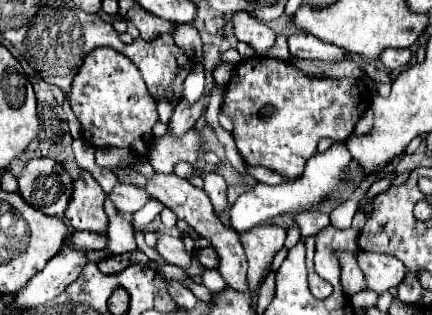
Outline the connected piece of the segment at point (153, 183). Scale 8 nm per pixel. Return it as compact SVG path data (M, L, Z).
M123 167L113 169L113 173L115 173L115 177L117 177L119 183L129 183L129 185L135 185L135 187L147 191L149 197L161 201L167 209L171 209L171 211L177 215L179 221L185 221L199 237L207 239L209 245L217 251L217 257L219 257L219 267L217 267L217 269L219 269L221 277L225 279L225 283L227 283L229 287L235 287L237 291L247 289L247 281L245 281L247 259L245 259L243 247L241 247L241 243L239 243L239 235L235 235L235 231L231 231L229 227L225 227L225 225L219 221L219 217L217 217L217 213L215 213L215 209L213 209L213 205L211 205L207 193L205 193L203 189L193 187L189 181L185 181L185 179L173 175L173 173L171 173L171 175L155 173L153 177L145 177L145 175L141 175L139 171L135 171L135 169L123 169Z

